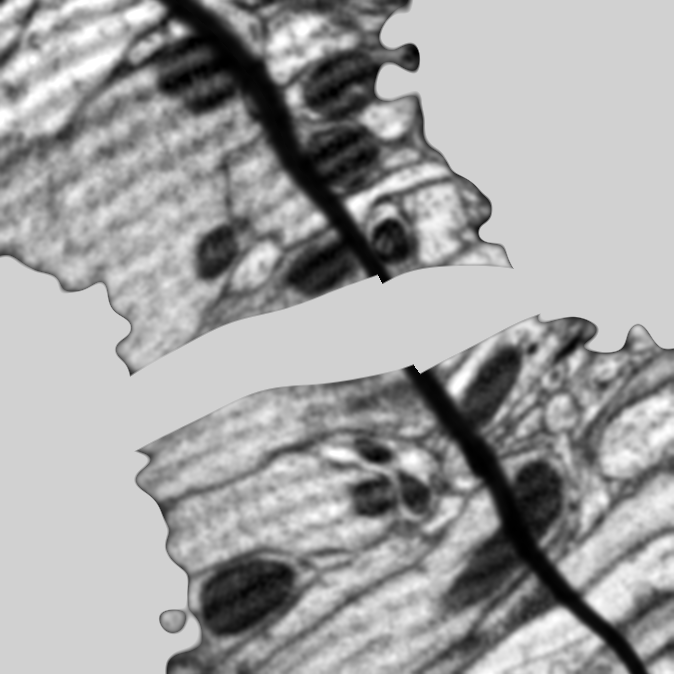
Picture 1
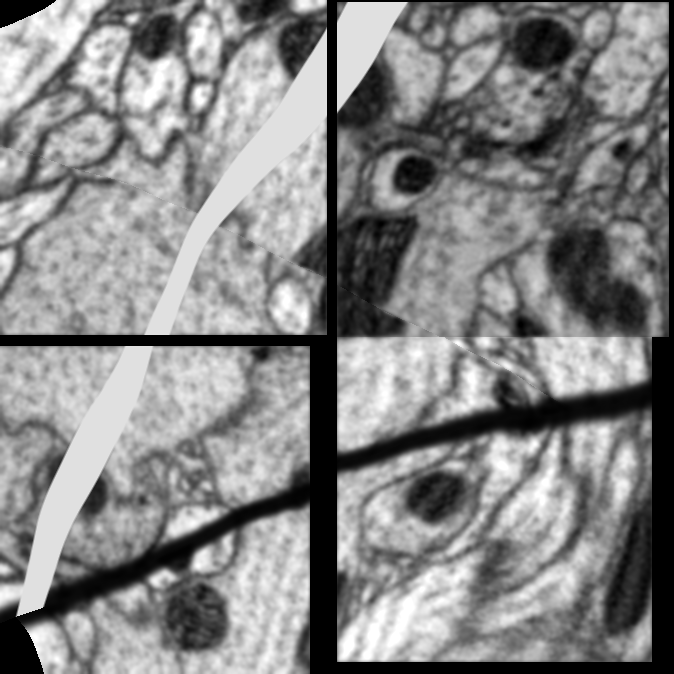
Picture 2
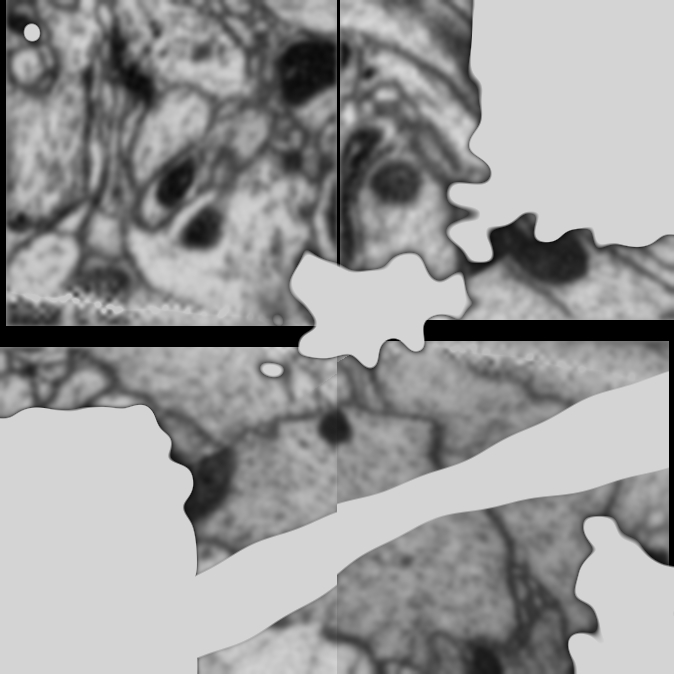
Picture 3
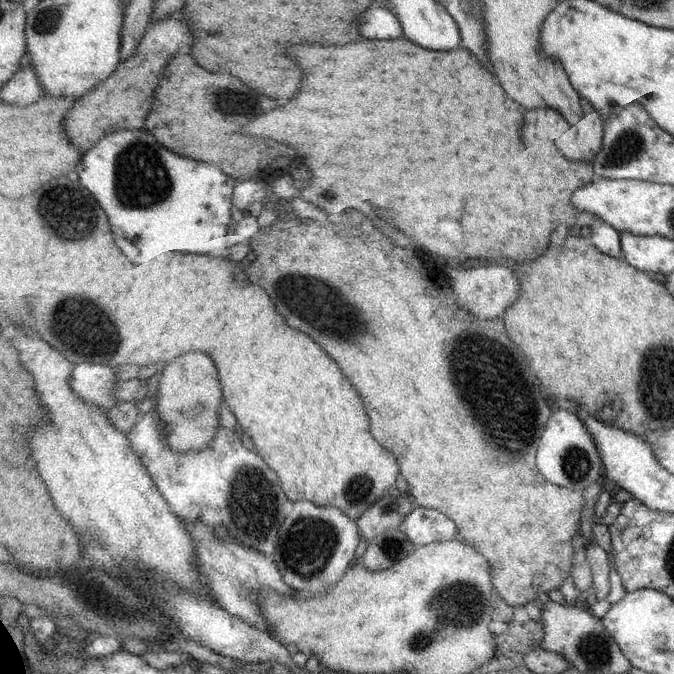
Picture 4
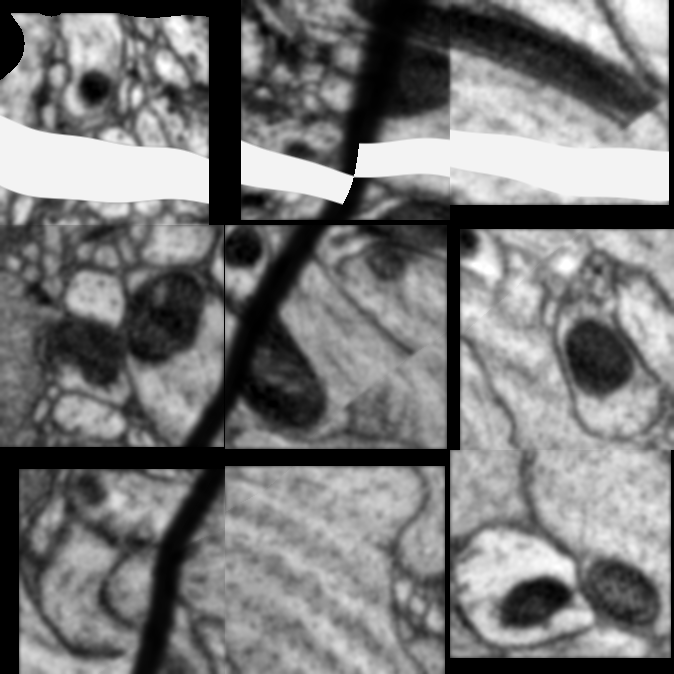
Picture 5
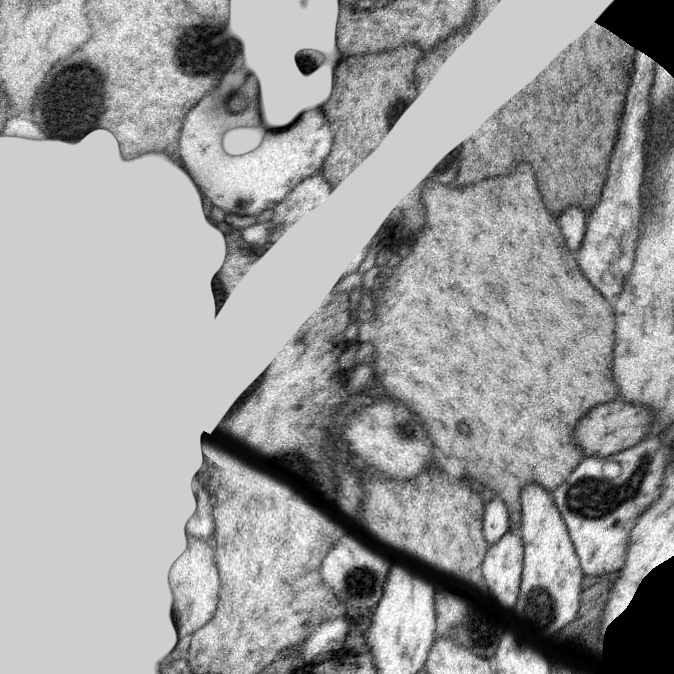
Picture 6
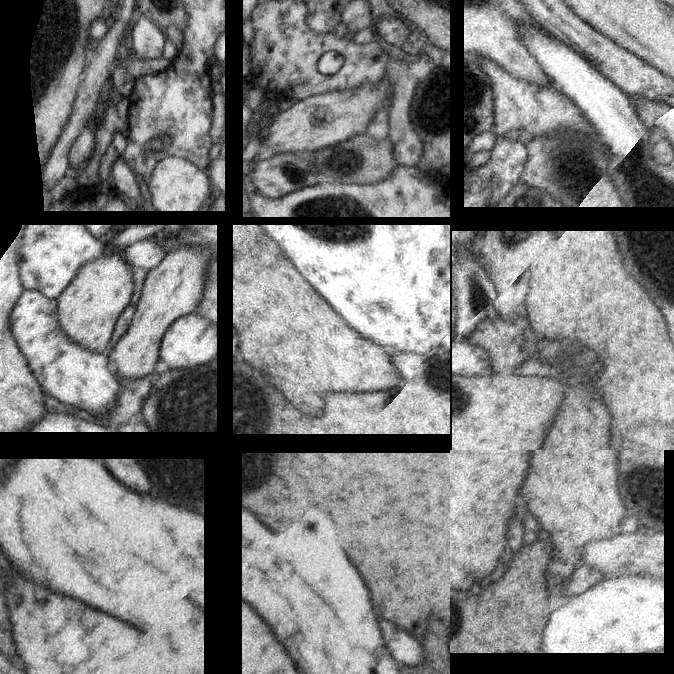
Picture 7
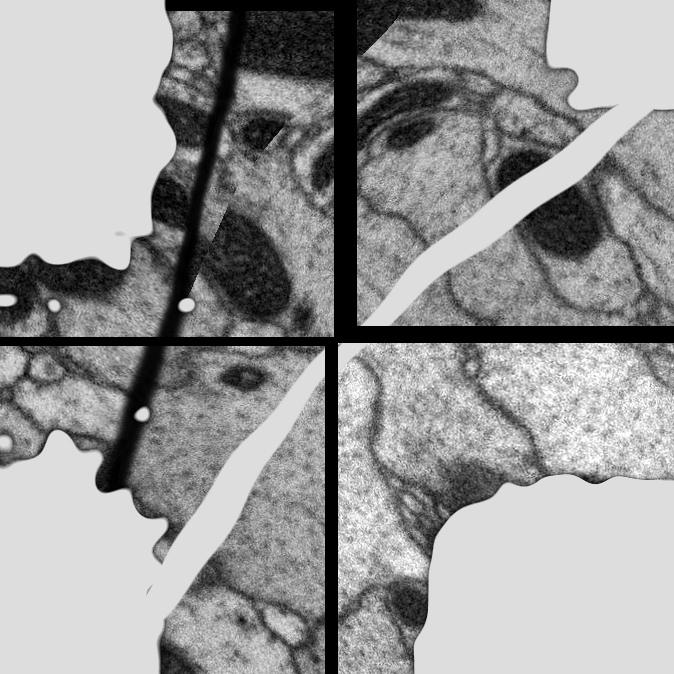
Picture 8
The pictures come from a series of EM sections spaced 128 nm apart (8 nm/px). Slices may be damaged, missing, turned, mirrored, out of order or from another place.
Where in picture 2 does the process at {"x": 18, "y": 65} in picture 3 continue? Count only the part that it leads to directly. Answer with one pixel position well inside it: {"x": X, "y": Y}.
{"x": 473, "y": 24}

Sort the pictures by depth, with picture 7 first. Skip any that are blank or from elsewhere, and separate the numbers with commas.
7, 3, 1, 8, 5, 2, 4, 6

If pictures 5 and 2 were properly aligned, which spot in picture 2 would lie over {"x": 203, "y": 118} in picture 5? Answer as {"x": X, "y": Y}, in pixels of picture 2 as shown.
{"x": 556, "y": 83}

